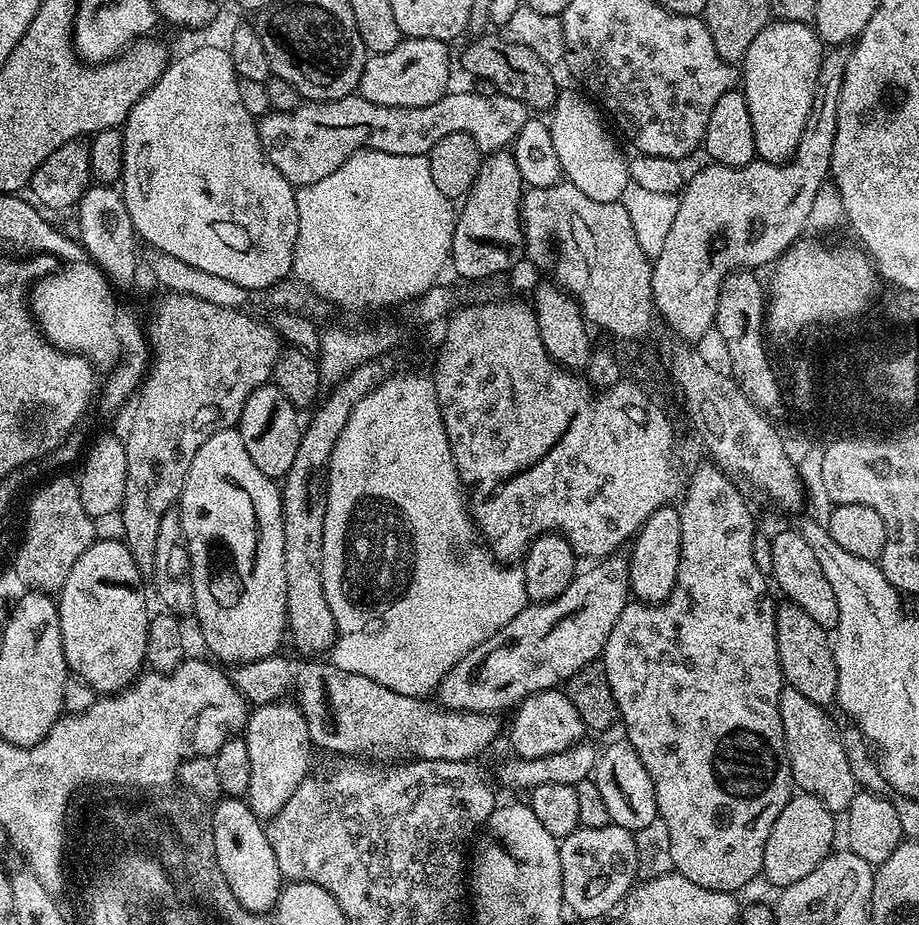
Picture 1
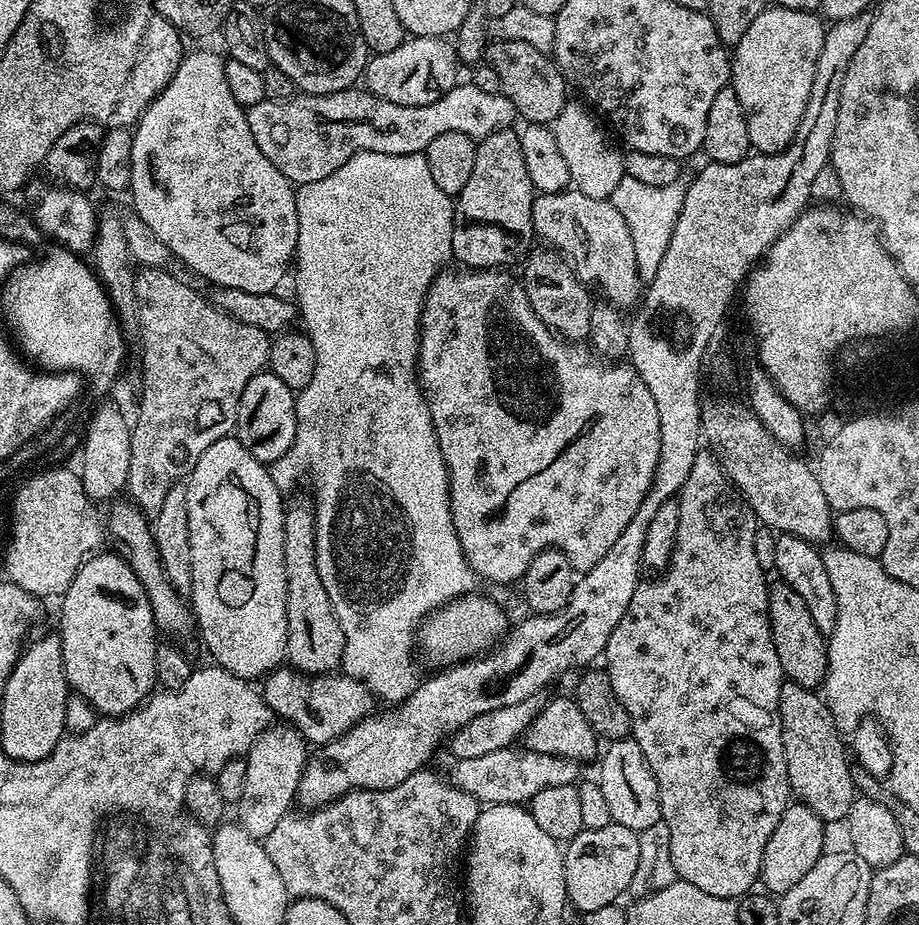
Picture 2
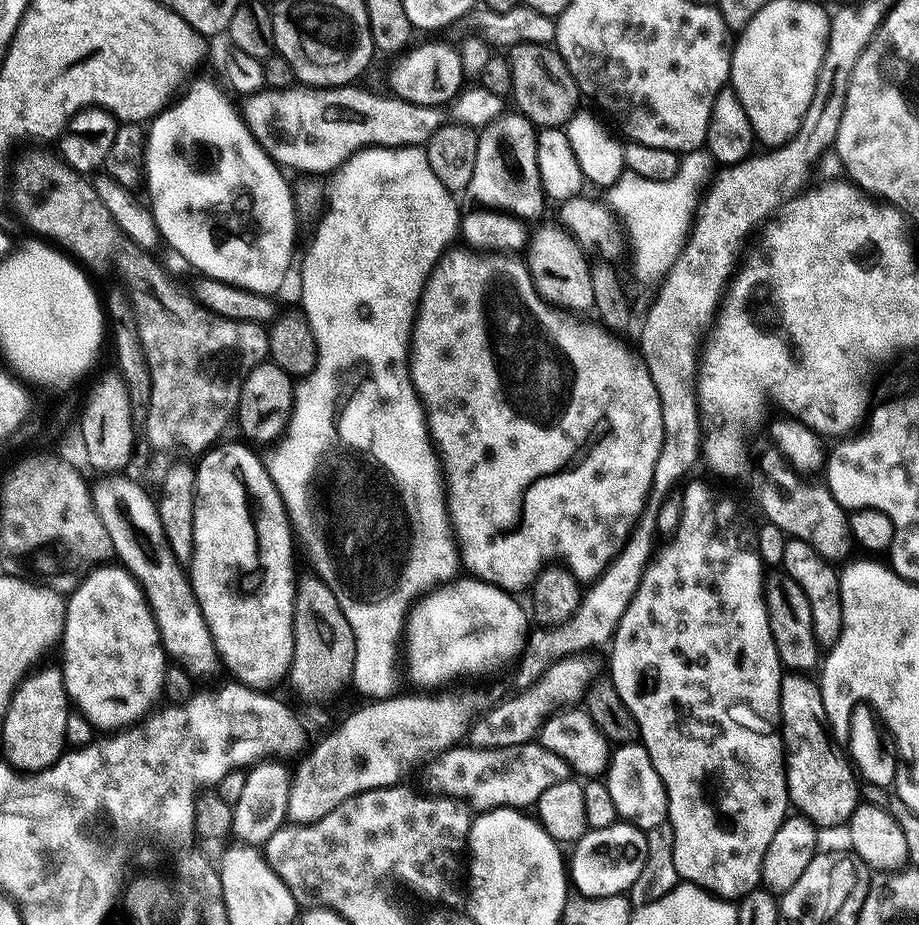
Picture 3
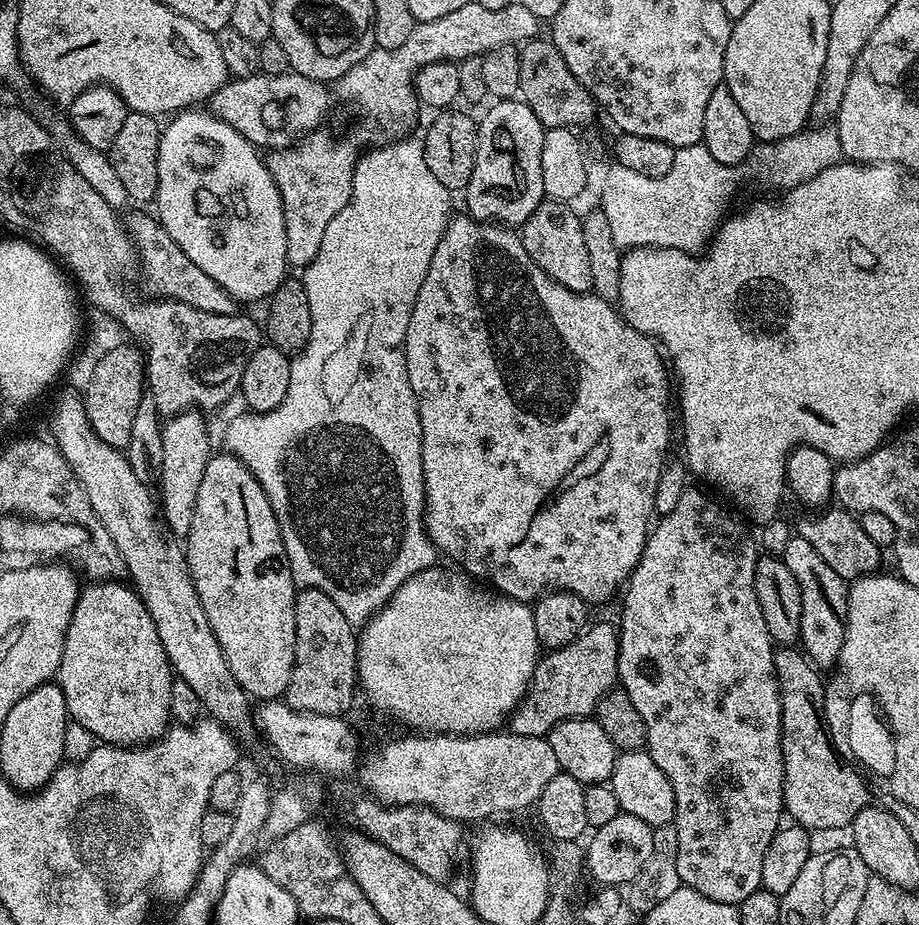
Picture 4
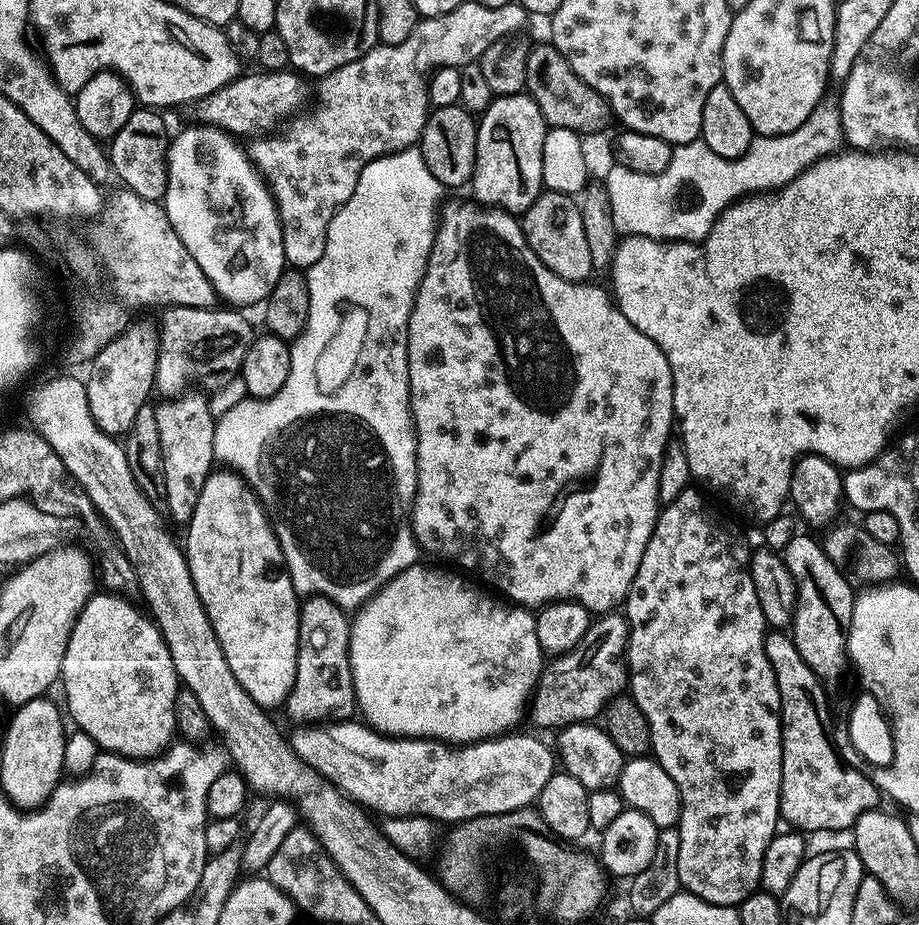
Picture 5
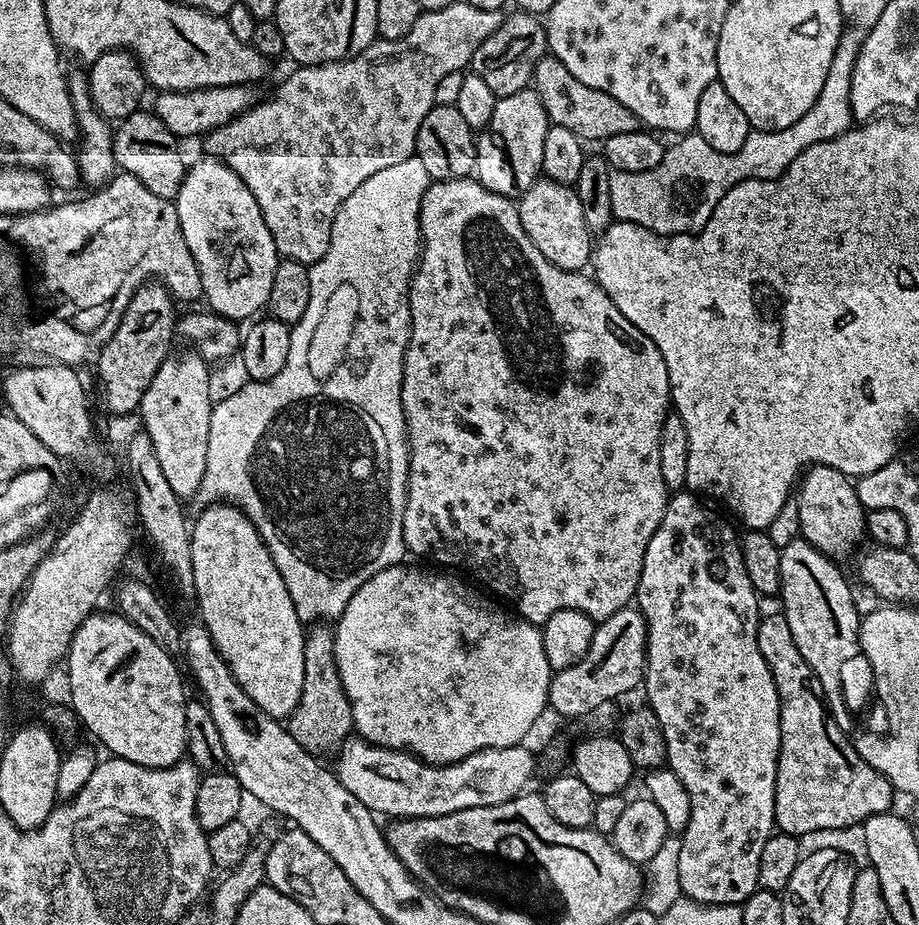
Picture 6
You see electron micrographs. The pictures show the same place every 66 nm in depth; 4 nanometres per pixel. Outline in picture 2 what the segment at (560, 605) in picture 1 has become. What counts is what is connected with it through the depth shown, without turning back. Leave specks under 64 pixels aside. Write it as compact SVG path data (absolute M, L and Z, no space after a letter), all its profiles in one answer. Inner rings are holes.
M643 498L643 504L639 506L638 513L630 520L630 525L619 536L614 546L607 552L605 558L598 566L583 573L577 581L571 594L571 602L566 605L561 613L550 616L529 615L528 619L522 621L509 631L505 640L492 651L477 658L461 660L459 664L445 667L437 676L429 680L421 679L416 689L406 700L399 701L389 710L385 716L373 714L365 720L360 720L346 734L342 734L337 740L331 740L328 744L319 745L314 754L309 755L302 776L296 790L296 800L305 809L321 808L339 796L345 796L347 792L358 788L393 788L410 774L414 774L419 768L429 763L428 759L436 752L440 743L447 741L453 732L457 732L466 722L478 718L478 714L484 714L488 710L497 709L498 706L512 706L517 702L533 699L539 695L539 690L546 687L556 676L572 669L574 666L587 667L599 655L600 657L607 649L610 634L615 626L621 621L630 599L634 596L641 581L643 569L642 550L645 549L646 533L650 523L655 517L656 511L662 504L648 504L648 499Z

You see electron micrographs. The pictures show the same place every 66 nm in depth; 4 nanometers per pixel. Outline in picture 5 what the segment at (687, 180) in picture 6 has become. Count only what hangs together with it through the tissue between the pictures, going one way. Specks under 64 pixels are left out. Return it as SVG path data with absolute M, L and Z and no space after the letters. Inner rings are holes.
M828 94L818 102L818 106L814 106L810 118L806 118L806 122L798 126L798 130L781 136L753 135L746 154L733 160L714 154L714 150L710 150L710 146L706 146L704 140L698 139L689 144L675 145L670 158L670 166L666 166L662 174L638 174L629 168L612 166L608 172L608 178L606 177L606 185L610 210L613 211L614 226L617 233L624 236L649 236L655 240L703 241L728 205L735 204L745 194L784 187L822 157L839 153L844 143L840 104L835 95Z

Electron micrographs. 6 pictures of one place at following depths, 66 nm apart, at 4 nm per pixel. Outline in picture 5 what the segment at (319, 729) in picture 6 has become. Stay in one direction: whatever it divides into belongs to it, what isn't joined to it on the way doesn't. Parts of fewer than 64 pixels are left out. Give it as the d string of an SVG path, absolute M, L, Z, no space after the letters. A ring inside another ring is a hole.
M309 595L303 601L298 626L300 645L296 655L296 677L286 701L293 725L320 726L325 722L351 720L357 715L356 691L348 662L349 627L345 609L339 608L333 600Z

